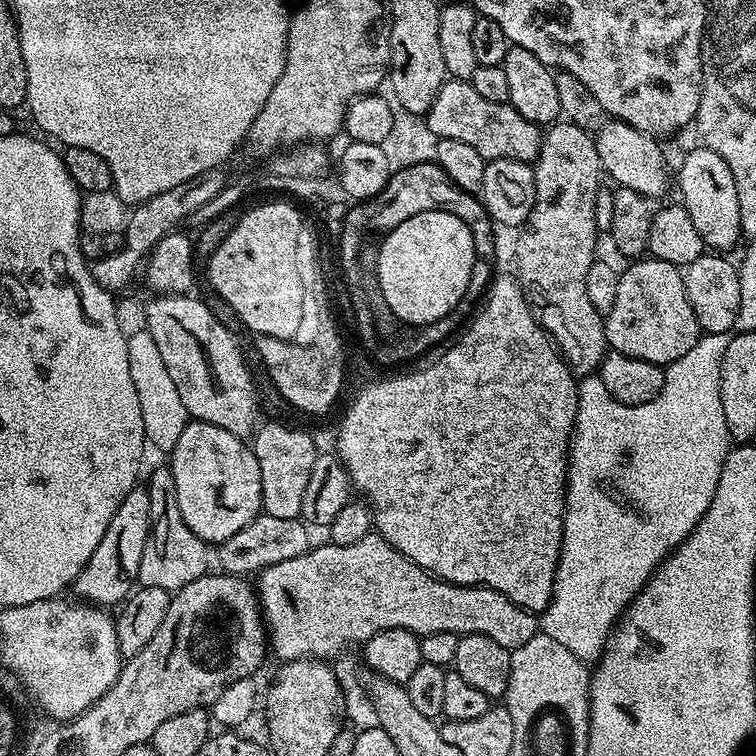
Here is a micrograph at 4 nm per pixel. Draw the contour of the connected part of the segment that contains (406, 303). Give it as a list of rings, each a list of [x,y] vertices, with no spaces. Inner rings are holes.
[[[439,210],[414,214],[401,225],[394,226],[383,237],[380,252],[375,253],[377,278],[381,284],[382,296],[390,310],[402,324],[423,326],[445,318],[450,311],[468,296],[468,283],[472,268],[476,265],[477,254],[474,240],[466,222],[455,211]]]

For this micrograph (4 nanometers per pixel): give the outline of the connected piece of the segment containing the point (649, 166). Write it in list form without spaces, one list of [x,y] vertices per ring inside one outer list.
[[[621,120],[605,122],[595,129],[594,139],[600,167],[613,180],[613,185],[629,188],[638,194],[655,198],[668,188],[668,168],[664,165],[664,152],[660,149],[661,141],[634,130]]]

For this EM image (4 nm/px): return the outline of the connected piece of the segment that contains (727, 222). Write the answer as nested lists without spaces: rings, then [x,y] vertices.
[[[696,146],[693,152],[685,154],[680,164],[680,196],[684,209],[690,214],[698,234],[702,234],[709,249],[732,248],[742,240],[738,186],[734,182],[734,174],[730,174],[730,166],[722,162],[717,152]]]

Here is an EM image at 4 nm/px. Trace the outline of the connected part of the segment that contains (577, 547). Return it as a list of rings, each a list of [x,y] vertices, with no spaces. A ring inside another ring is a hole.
[[[704,332],[701,334],[698,342],[694,342],[694,346],[690,346],[690,350],[686,350],[686,354],[682,354],[682,358],[678,358],[673,364],[664,368],[664,385],[658,398],[654,398],[642,406],[626,406],[622,402],[618,402],[610,394],[610,390],[606,390],[606,382],[602,382],[599,375],[586,376],[579,381],[576,389],[576,426],[572,429],[572,442],[568,458],[568,482],[564,494],[564,537],[560,547],[560,561],[552,583],[552,600],[538,616],[539,631],[545,636],[554,638],[554,642],[566,646],[566,650],[570,650],[570,654],[574,654],[574,658],[585,662],[599,661],[600,655],[604,653],[604,647],[608,645],[608,637],[612,635],[612,629],[619,624],[620,617],[628,609],[628,605],[644,589],[644,585],[648,583],[648,579],[656,572],[662,561],[694,531],[714,498],[722,474],[724,459],[730,447],[721,391],[719,390],[719,379],[722,371],[722,358],[725,357],[726,348],[730,345],[731,340],[732,336],[726,332]]]

